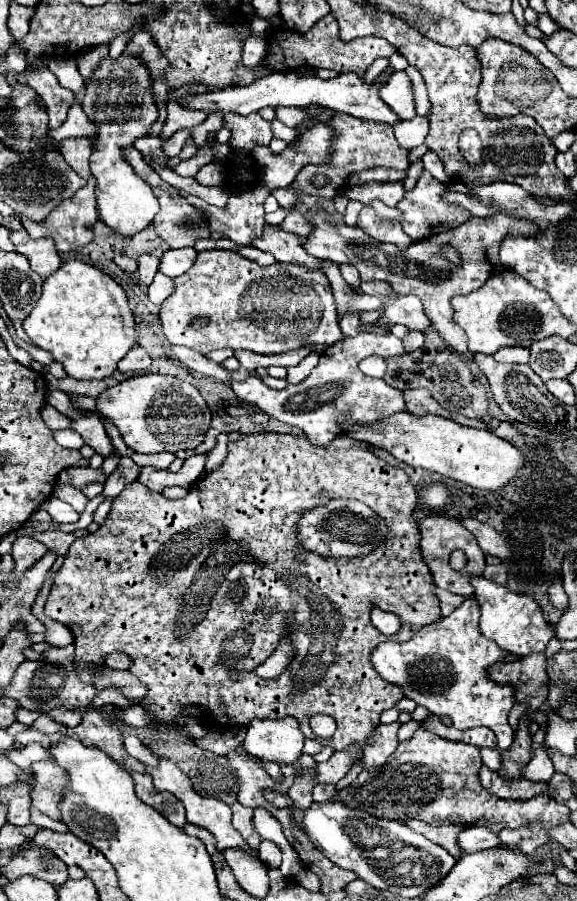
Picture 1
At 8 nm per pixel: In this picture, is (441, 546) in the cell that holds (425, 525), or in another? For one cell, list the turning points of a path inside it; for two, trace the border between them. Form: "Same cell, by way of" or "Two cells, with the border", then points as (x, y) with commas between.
Same cell, by way of (436, 527)

